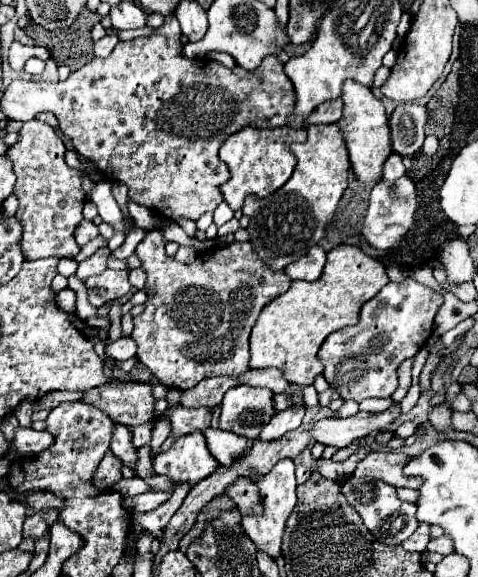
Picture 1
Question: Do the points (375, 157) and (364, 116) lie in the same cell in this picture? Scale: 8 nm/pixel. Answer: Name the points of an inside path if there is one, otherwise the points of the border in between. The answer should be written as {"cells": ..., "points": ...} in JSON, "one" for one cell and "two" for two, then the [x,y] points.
{"cells":"one","points":[[370,137]]}

